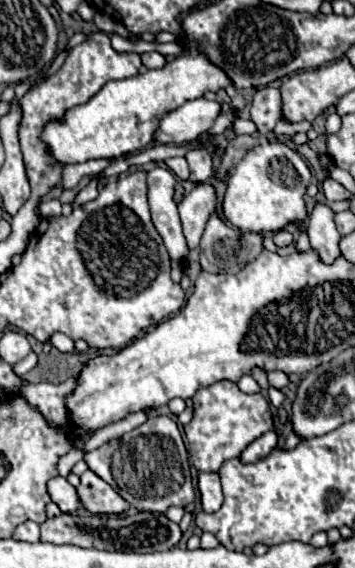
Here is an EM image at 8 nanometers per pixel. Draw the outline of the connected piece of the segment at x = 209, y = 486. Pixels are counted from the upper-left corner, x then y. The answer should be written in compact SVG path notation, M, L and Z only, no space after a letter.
M200 473L198 489L200 489L200 495L202 495L202 509L206 513L214 513L222 507L224 493L222 493L218 473Z

